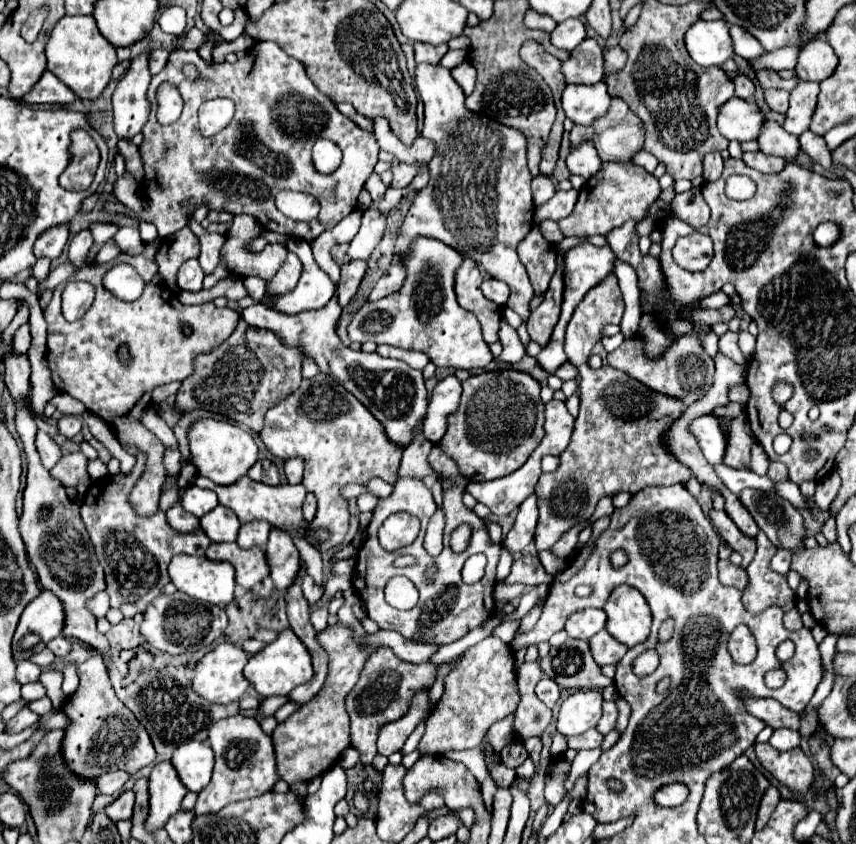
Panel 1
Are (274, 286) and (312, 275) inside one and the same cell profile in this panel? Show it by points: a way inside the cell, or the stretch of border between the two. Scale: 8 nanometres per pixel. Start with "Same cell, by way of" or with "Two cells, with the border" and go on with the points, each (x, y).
Two cells, with the border (267, 292), (276, 296), (289, 293), (292, 289), (296, 288), (303, 271), (303, 265), (296, 254), (289, 252)

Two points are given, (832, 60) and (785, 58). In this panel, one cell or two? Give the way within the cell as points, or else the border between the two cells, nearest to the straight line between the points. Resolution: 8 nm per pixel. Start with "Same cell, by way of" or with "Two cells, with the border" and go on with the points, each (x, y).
Two cells, with the border (795, 69), (799, 57), (800, 46)

